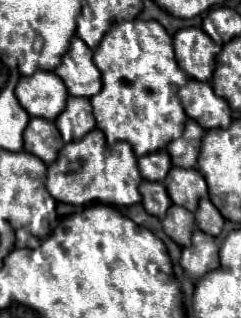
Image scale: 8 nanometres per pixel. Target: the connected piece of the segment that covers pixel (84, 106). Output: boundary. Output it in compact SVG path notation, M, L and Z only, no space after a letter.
M70 96L64 112L56 118L56 126L58 126L64 142L80 140L84 134L94 130L96 120L94 120L94 114L92 114L90 100Z

